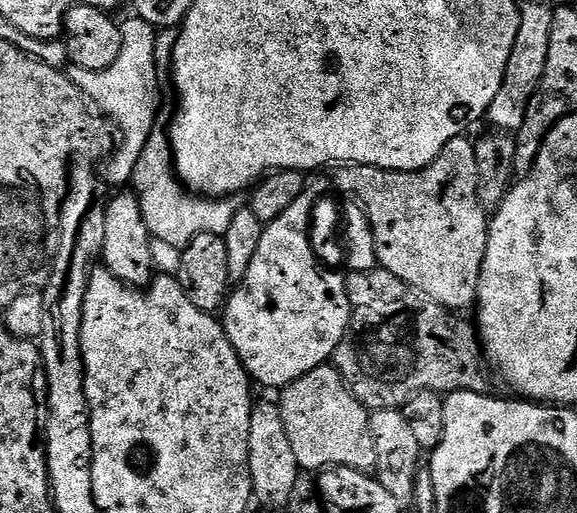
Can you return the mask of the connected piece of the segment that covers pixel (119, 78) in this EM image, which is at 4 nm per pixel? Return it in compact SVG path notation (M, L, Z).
M138 18L132 20L131 25L123 28L123 49L117 62L113 62L113 66L100 72L75 66L69 72L71 81L99 104L99 109L118 131L119 128L123 131L123 145L120 148L118 145L114 149L110 157L111 165L108 166L107 172L105 171L105 179L111 186L115 184L127 186L132 183L134 168L142 156L142 151L145 150L150 132L156 126L161 109L161 102L159 102L161 67L157 54L158 31L155 25L149 22Z

